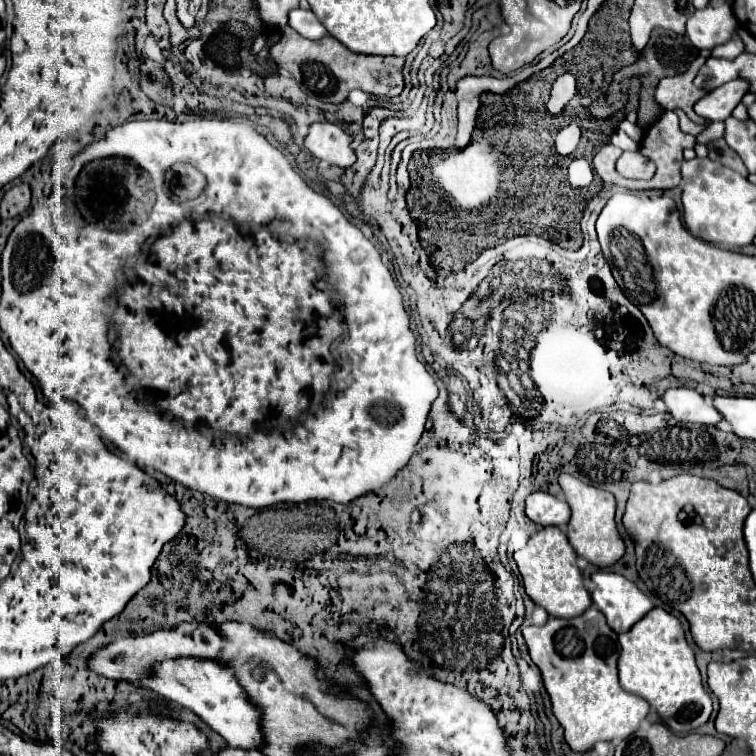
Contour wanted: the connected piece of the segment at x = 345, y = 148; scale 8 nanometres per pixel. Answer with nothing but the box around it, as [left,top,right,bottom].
[304,124,356,168]

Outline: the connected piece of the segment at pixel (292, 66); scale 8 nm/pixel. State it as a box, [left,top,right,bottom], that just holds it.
[270,26,404,104]

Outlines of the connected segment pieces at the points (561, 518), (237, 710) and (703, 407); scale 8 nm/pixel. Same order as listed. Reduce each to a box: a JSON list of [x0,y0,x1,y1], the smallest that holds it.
[[526,492,570,526],[136,658,264,750],[662,388,722,426]]

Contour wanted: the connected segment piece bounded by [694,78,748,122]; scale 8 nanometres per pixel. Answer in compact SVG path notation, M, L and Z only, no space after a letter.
M736 78L712 92L708 92L704 98L700 98L694 104L694 112L710 122L714 120L726 120L732 116L732 110L742 100L742 96L748 92L748 82Z

